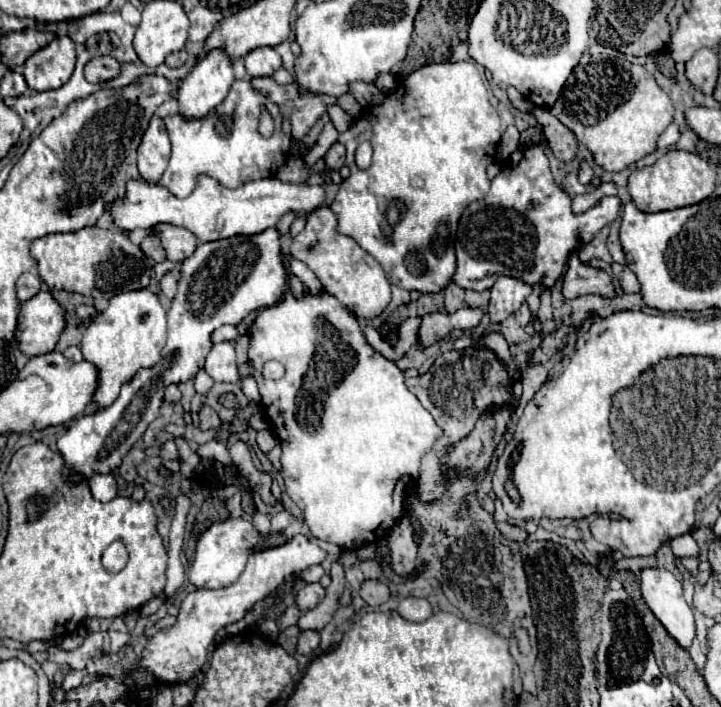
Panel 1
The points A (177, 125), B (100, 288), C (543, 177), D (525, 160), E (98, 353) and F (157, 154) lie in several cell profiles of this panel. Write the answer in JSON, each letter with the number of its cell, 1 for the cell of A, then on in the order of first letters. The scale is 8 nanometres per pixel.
{"A":1,"B":2,"C":3,"D":3,"E":4,"F":5}

